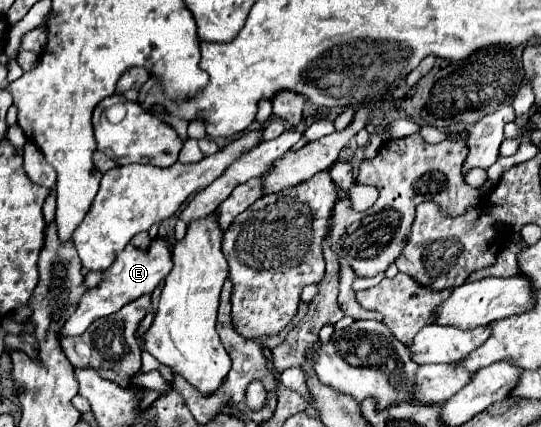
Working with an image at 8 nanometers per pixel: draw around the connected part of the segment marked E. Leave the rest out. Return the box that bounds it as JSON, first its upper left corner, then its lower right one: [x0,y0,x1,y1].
[60,236,174,336]

